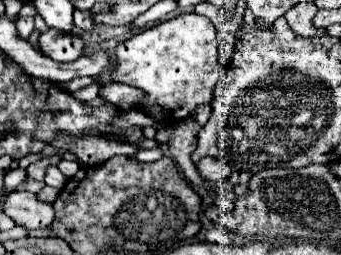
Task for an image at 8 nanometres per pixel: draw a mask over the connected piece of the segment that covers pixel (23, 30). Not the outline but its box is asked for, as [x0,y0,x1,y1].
[17,17,33,39]

